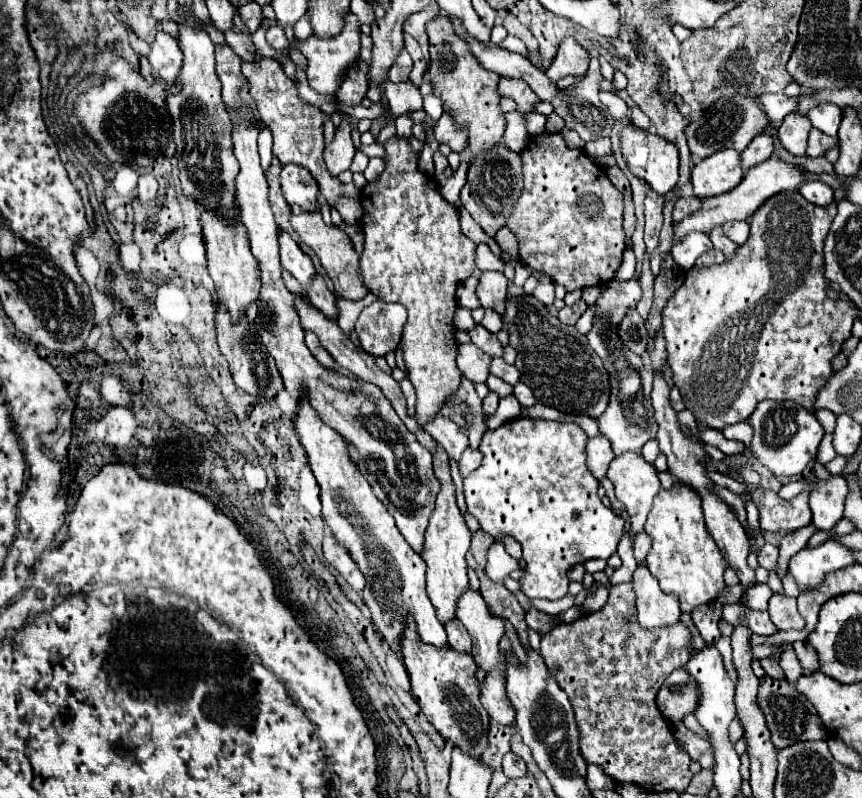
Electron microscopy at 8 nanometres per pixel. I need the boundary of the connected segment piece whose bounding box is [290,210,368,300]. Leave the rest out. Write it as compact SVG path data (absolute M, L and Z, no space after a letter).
M292 210L290 224L292 224L294 232L300 236L300 240L304 244L308 244L312 248L312 252L320 258L320 264L326 270L326 274L330 276L332 286L338 296L342 296L346 300L362 300L368 294L366 286L362 286L362 280L358 278L358 254L356 254L350 238L342 230L338 230L336 226L324 224L322 214L318 210L314 210L314 212Z

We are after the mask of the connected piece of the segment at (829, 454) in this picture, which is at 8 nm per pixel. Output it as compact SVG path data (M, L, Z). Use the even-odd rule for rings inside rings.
M826 434L822 444L820 444L820 450L818 450L818 460L822 464L828 464L830 460L834 460L834 456L836 456L836 452L832 448L832 434Z

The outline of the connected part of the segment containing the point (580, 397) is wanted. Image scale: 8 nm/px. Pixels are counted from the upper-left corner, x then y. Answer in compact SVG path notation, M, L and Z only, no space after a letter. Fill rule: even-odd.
M530 294L506 296L502 322L510 336L510 346L518 352L514 366L522 374L520 380L532 388L538 402L562 412L586 414L594 420L604 414L610 398L610 378L602 360L594 350L590 350L584 334L562 324L538 298Z

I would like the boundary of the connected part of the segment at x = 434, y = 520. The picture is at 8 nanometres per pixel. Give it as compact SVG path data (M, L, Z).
M438 446L434 454L434 472L442 484L438 498L436 498L436 508L430 518L428 530L426 530L426 542L422 550L422 558L426 562L426 582L428 582L428 596L436 608L436 616L442 624L448 624L450 620L456 618L456 608L458 608L458 598L468 590L468 574L466 574L466 552L470 550L470 536L472 532L468 530L460 508L456 504L456 488L450 478L450 466L448 466L448 454Z

